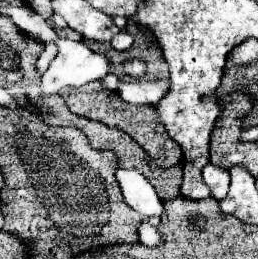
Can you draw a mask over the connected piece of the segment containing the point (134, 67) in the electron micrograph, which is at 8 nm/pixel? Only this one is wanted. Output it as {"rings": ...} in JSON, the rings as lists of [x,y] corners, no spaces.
{"rings":[[[131,59],[123,65],[123,71],[125,71],[125,75],[129,75],[133,79],[139,79],[139,77],[145,75],[145,63],[141,59]]]}

